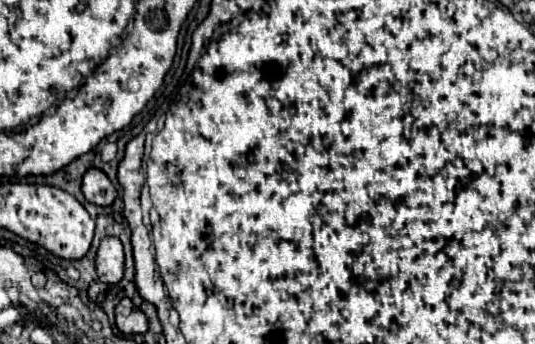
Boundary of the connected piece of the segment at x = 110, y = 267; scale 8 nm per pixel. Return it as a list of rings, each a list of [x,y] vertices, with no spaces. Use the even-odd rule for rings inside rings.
[[[108,236],[100,242],[96,254],[96,270],[102,282],[116,284],[124,276],[124,248],[120,238]]]

